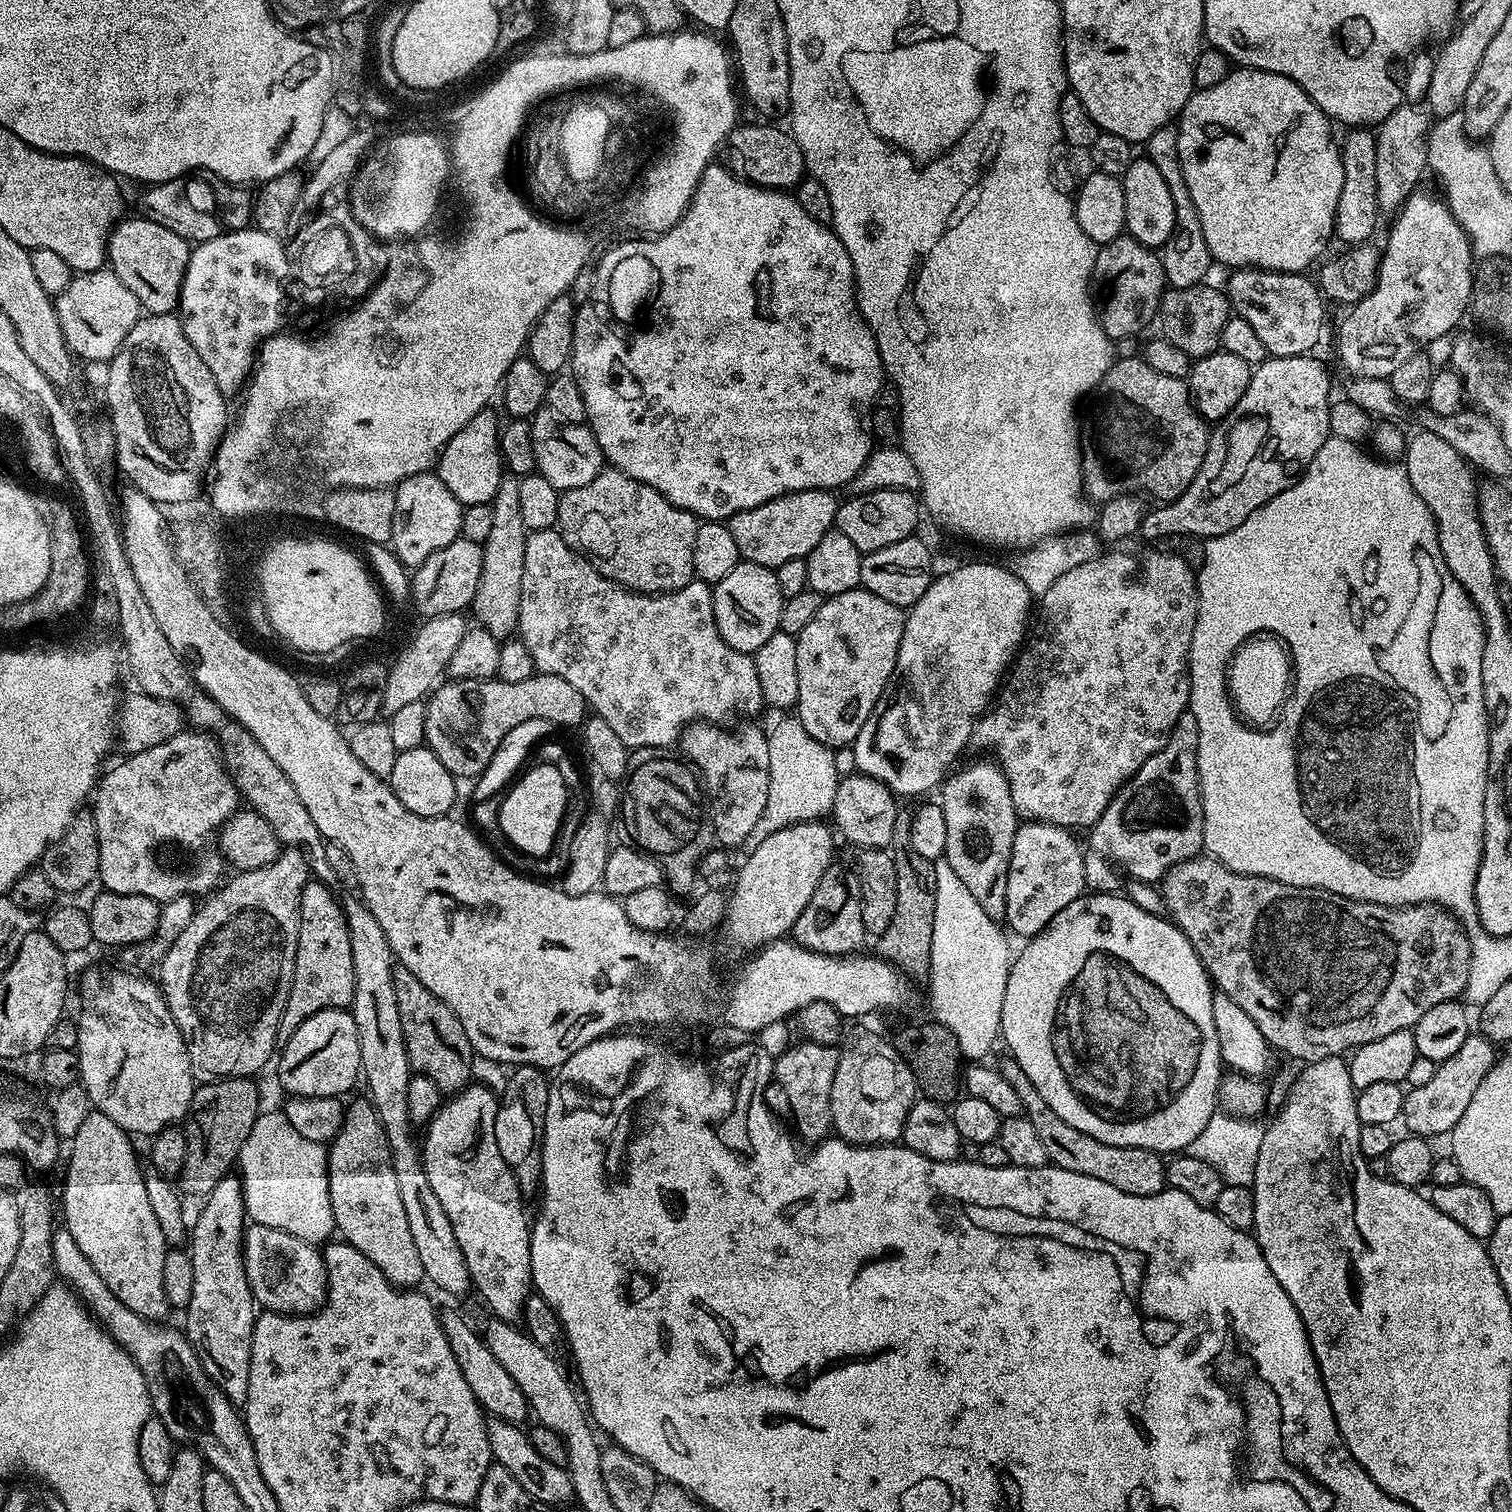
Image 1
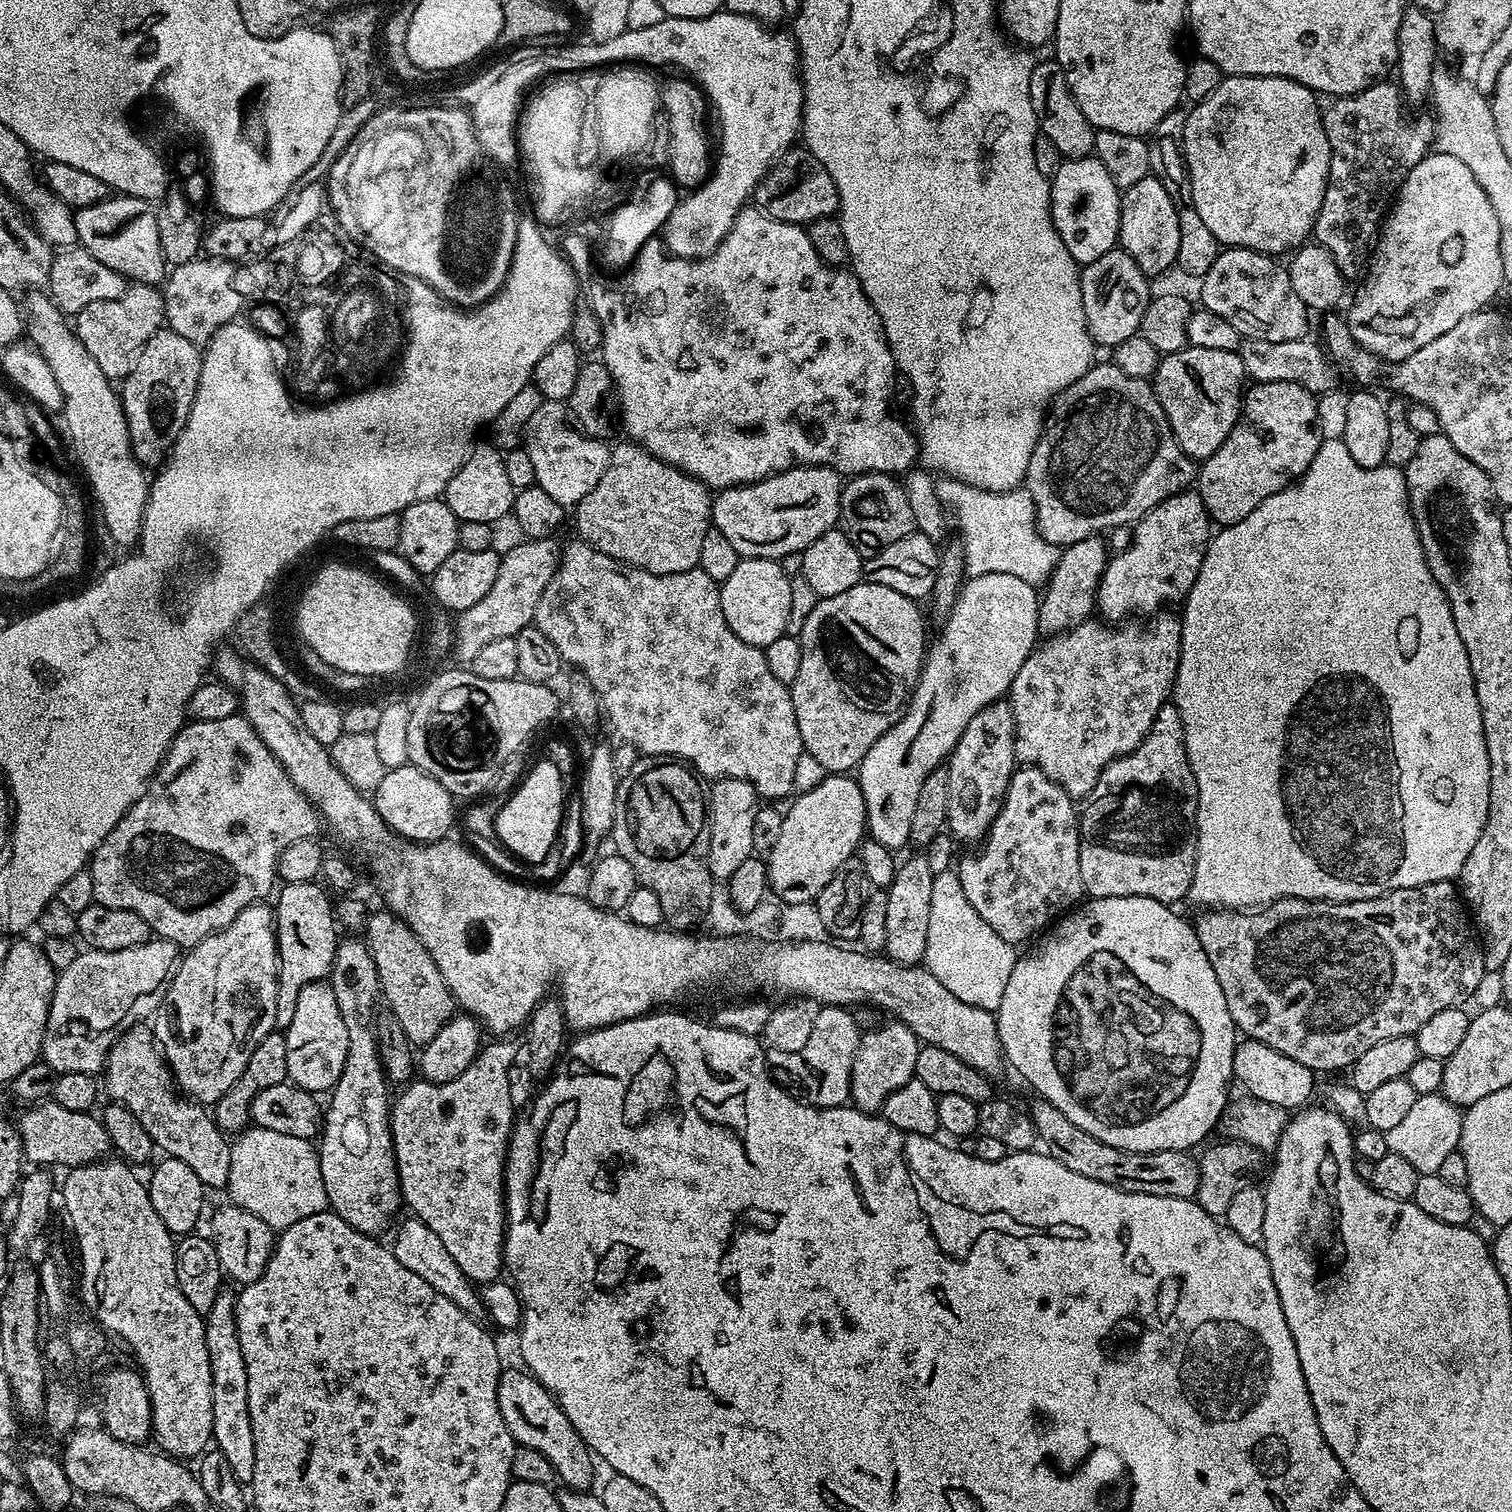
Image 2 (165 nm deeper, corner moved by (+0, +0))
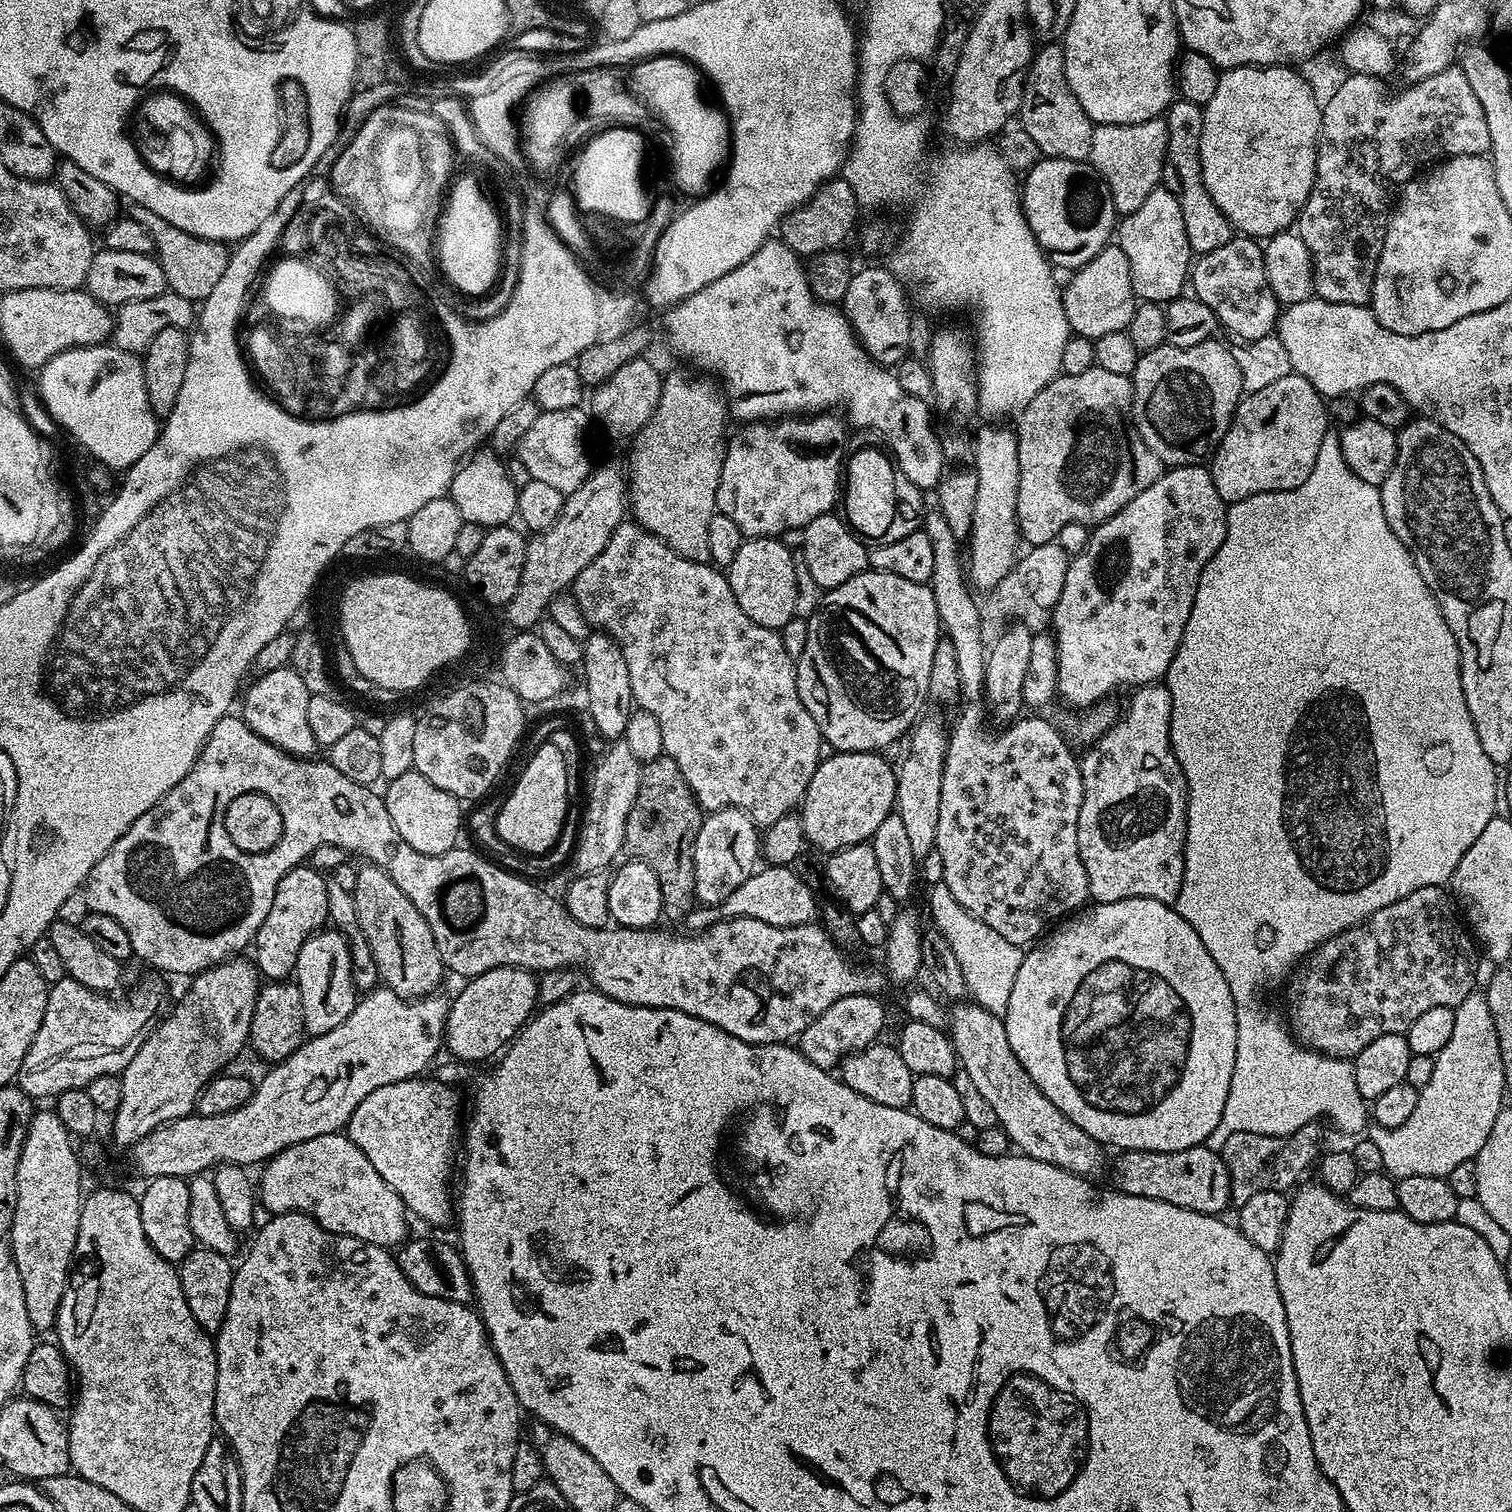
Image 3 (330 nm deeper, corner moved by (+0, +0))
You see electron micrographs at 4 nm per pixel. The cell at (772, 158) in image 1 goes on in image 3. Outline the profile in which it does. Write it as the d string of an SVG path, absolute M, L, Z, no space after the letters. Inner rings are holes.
M833 178L827 180L801 208L795 208L793 212L784 215L778 225L778 236L797 256L807 258L830 248L840 248L843 240L851 234L859 212L862 212L862 208L856 203L854 190L850 190L842 178Z

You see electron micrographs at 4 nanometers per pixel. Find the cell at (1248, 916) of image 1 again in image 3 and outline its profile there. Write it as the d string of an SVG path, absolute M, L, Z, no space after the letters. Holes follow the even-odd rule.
M1440 886L1414 890L1414 894L1406 894L1406 898L1390 906L1382 906L1382 910L1370 919L1321 942L1299 969L1300 992L1288 996L1286 1020L1293 1037L1314 1052L1348 1060L1366 1050L1374 1038L1382 1038L1382 1034L1407 1033L1414 1018L1426 1014L1426 1010L1434 1006L1456 1009L1467 996L1472 995L1477 987L1478 948L1458 916L1456 921L1452 913L1453 901L1444 891Z

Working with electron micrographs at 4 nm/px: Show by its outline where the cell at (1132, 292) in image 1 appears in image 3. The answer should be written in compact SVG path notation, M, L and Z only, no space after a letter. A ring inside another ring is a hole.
M1118 246L1101 250L1090 262L1071 273L1072 281L1062 288L1062 299L1069 329L1077 337L1095 342L1102 334L1114 334L1127 329L1137 306L1137 298L1130 282L1130 262Z

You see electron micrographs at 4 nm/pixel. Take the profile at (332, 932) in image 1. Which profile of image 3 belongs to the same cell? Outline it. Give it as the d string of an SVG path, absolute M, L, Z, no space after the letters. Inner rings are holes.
M311 866L292 868L282 882L278 882L278 890L274 890L274 903L266 914L266 922L258 926L254 941L256 971L265 981L287 981L296 971L298 950L302 950L304 943L325 927L328 920L327 885L325 873Z

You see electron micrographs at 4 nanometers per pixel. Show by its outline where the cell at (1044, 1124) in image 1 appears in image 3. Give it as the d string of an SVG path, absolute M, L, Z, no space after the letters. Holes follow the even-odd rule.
M1199 1144L1173 1152L1124 1150L1117 1156L1120 1157L1112 1168L1111 1183L1121 1192L1154 1198L1158 1202L1170 1202L1170 1206L1182 1206L1186 1210L1207 1216L1220 1216L1223 1208L1232 1204L1230 1174L1226 1170L1223 1155L1217 1149Z

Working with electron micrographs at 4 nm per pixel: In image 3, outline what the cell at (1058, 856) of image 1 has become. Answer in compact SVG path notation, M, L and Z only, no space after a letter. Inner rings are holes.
M938 510L929 511L922 520L922 530L933 543L934 574L929 580L929 588L934 594L935 606L938 607L938 614L941 629L945 637L950 640L954 646L955 657L958 658L958 676L960 678L960 695L962 703L959 705L960 717L956 720L956 726L951 727L948 740L948 753L944 759L944 773L942 774L942 803L938 810L938 838L934 851L942 854L942 870L944 871L944 884L954 894L954 898L974 918L986 922L990 930L1002 934L1006 942L1014 942L1021 946L1028 946L1033 943L1045 931L1044 926L1050 922L1053 923L1059 918L1067 917L1077 910L1085 907L1089 899L1088 879L1086 878L1086 866L1082 866L1082 858L1078 854L1078 810L1082 810L1082 774L1080 773L1080 760L1078 756L1072 753L1073 745L1051 724L1048 720L1043 720L1043 715L1032 714L1029 720L1025 718L1017 719L1009 723L1001 732L991 732L990 729L984 729L984 716L986 720L986 701L984 699L984 671L988 661L986 649L984 648L980 635L980 616L976 606L975 597L968 587L968 582L964 573L964 564L961 560L962 550L960 542L954 538L954 532L947 525L943 515Z

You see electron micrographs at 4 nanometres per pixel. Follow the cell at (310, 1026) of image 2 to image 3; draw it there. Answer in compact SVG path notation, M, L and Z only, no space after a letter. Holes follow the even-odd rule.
M321 930L312 935L298 950L298 962L294 983L302 994L304 1030L308 1036L321 1036L326 1030L334 1030L338 1022L346 1022L358 999L358 989L352 980L350 946L343 932Z

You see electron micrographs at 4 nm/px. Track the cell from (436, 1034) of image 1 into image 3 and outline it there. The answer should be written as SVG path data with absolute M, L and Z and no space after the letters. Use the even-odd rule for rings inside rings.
M376 864L359 865L356 881L350 884L354 898L354 910L358 910L358 926L370 942L370 954L378 966L380 984L398 994L404 1000L417 1000L419 996L430 996L437 991L440 979L446 976L438 946L426 918L418 914L418 906L398 890L390 874Z

